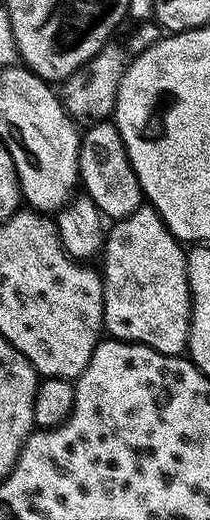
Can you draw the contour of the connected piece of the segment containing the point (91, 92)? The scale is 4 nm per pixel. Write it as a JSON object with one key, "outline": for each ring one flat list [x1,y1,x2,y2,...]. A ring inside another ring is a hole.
{"outline":[[149,20,149,22,137,23,128,34,122,34,108,40,88,62,81,64,81,68,77,68,77,72,63,79,61,83,63,107,67,110,67,115,75,119,76,123,106,122,114,115,117,92,121,88,121,80,125,72,134,58,140,58,150,46,159,42,161,27,155,20]]}

